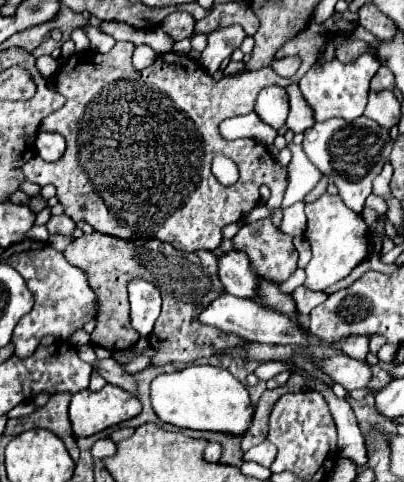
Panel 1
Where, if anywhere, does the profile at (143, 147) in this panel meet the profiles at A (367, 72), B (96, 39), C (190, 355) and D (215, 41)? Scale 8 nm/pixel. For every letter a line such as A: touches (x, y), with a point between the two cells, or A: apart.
A: touches (307, 70)
B: touches (104, 53)
C: touches (152, 238)
D: touches (203, 68)

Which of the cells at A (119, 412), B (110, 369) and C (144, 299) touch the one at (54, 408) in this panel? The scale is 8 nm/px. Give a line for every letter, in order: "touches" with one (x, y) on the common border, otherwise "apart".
A: touches (69, 418)
B: apart
C: apart

